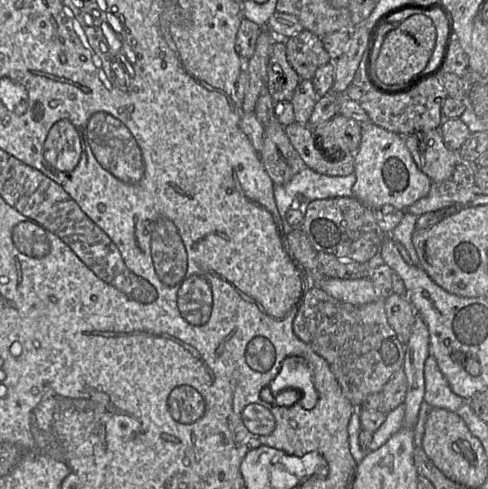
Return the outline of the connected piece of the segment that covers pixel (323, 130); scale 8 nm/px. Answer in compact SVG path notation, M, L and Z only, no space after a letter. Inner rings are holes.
M338 113L312 130L314 143L319 144L331 160L334 159L332 162L342 160L345 155L355 157L361 141L361 124L355 120Z

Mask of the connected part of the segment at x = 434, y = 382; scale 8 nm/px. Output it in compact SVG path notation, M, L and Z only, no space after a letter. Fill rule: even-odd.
M428 356L426 359L424 371L426 377L426 395L424 401L433 408L443 408L456 412L464 403L467 403L467 400L452 391L433 356Z

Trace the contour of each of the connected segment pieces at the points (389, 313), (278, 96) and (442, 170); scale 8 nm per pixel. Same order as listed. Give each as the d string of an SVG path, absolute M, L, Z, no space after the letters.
M392 294L384 300L386 317L403 344L408 342L415 321L415 309L406 296Z
M275 38L267 64L267 90L273 101L290 101L300 77L286 57L285 39Z
M440 129L418 131L403 137L413 160L432 182L451 178L460 162L459 153L445 145Z

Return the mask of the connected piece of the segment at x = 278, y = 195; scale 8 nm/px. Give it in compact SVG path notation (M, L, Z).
M308 167L303 168L284 185L273 184L273 194L281 221L287 211L307 201L335 197L352 197L354 173L347 176L327 176Z

